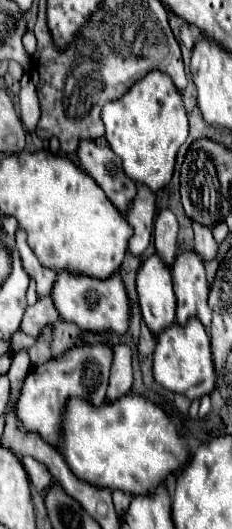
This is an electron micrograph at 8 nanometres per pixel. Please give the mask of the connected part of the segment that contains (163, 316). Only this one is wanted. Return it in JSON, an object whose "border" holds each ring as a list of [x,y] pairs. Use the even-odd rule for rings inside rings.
{"border":[[[155,253],[147,257],[137,273],[139,307],[153,333],[175,323],[175,293],[171,267]]]}

